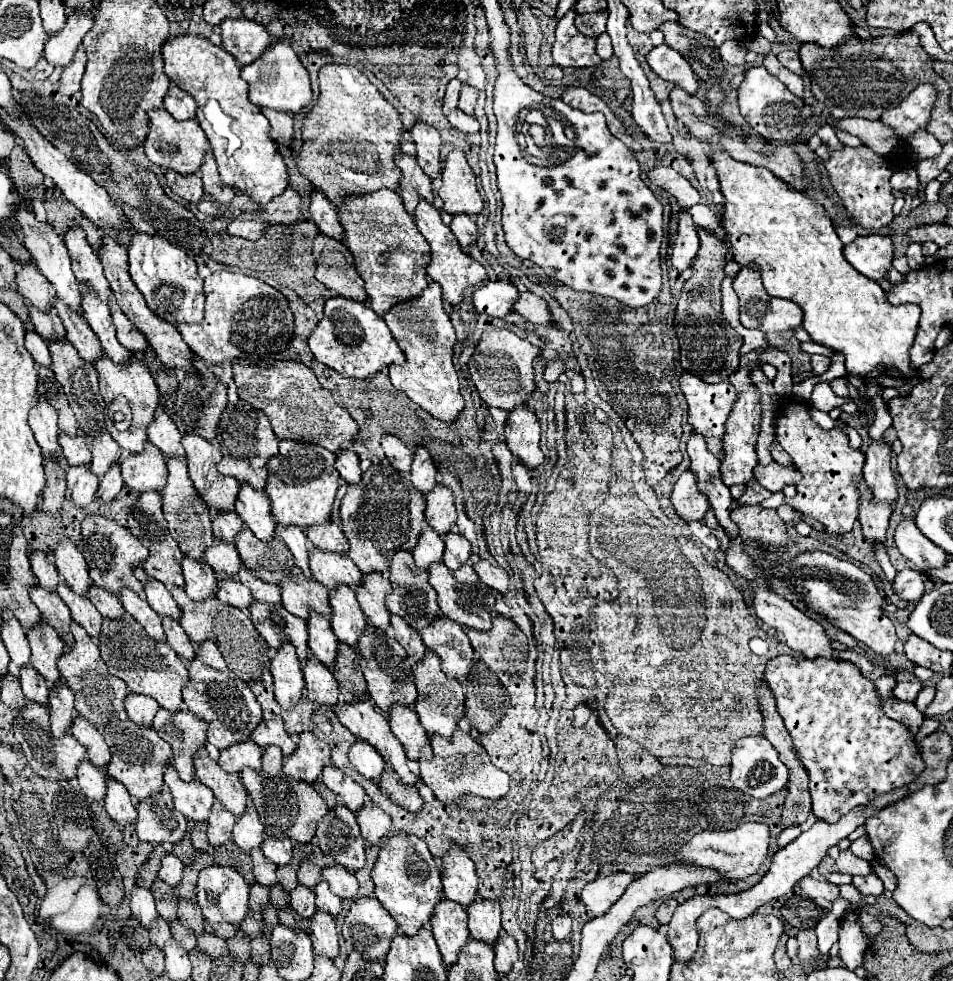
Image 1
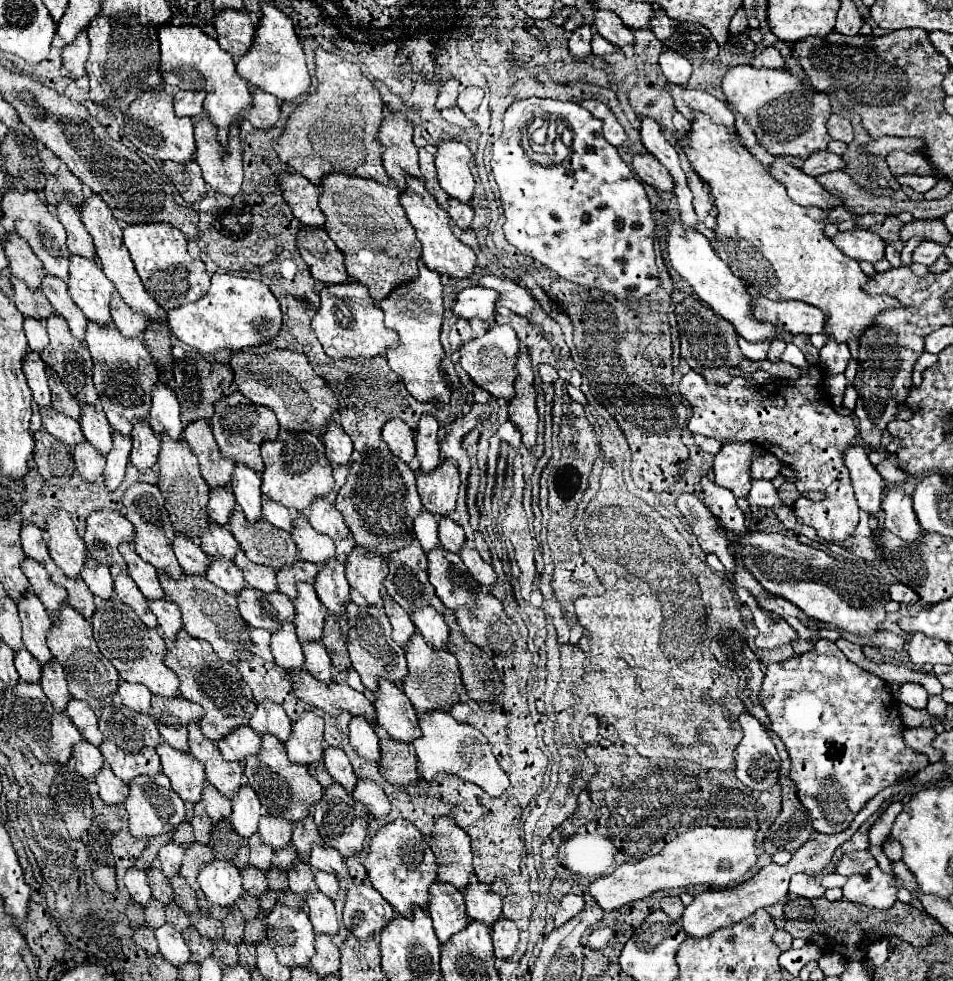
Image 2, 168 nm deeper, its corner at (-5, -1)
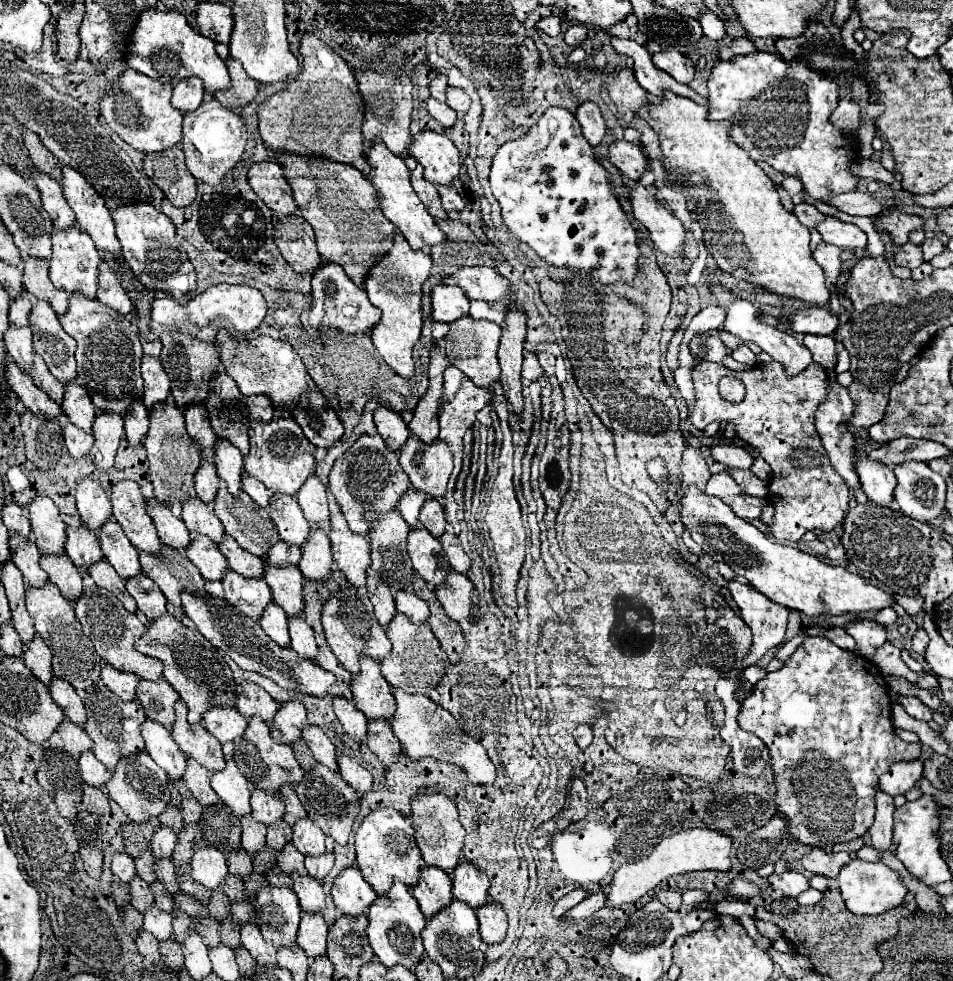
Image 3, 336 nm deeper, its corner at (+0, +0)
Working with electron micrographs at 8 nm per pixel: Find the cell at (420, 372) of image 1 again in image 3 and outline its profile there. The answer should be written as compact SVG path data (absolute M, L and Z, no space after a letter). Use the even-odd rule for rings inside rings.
M394 233L392 249L370 267L364 287L368 291L370 301L382 311L380 321L372 327L370 339L382 359L402 377L414 375L414 361L412 361L412 347L416 345L422 329L422 313L420 313L420 299L422 299L422 283L430 275L430 255L424 251L414 251L408 241Z

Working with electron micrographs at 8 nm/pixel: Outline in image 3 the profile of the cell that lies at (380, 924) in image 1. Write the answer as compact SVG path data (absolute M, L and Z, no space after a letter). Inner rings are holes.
M358 867L344 869L332 885L332 899L336 907L346 915L366 913L376 899L376 891L364 881Z

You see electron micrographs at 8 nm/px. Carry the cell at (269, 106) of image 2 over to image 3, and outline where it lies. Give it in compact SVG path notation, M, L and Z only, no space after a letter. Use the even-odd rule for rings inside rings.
M226 57L224 61L226 61L226 67L230 71L232 85L228 89L216 91L214 97L228 109L242 107L244 103L248 103L248 101L252 101L256 97L258 85L256 85L254 79L248 79L248 75L244 75L244 69L240 67L240 63L236 63L236 59Z

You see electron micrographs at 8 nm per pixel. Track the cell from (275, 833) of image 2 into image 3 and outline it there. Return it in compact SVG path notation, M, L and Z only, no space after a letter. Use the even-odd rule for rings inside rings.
M254 789L250 793L250 805L252 805L252 817L264 825L276 823L284 815L284 803L276 791Z

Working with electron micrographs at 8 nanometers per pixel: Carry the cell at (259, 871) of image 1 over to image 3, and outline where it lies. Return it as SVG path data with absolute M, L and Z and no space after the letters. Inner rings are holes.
M252 815L240 817L240 825L242 825L242 847L250 855L254 855L266 845L266 825L254 821Z

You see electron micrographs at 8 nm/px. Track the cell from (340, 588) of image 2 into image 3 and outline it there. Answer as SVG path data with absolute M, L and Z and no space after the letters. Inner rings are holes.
M320 527L310 529L308 541L302 545L302 559L298 563L306 579L328 579L332 573L332 553L328 535Z

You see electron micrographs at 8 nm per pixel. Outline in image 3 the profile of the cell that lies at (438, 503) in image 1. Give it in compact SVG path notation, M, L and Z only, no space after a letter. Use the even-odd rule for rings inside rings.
M410 433L406 445L398 451L398 459L416 491L432 499L446 493L446 483L452 473L452 451L440 437L432 445L426 445L418 435Z

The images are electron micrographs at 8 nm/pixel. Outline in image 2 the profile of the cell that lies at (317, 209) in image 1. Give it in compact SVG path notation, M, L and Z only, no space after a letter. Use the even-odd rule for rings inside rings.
M289 172L279 176L283 186L283 196L289 202L293 214L297 220L301 220L303 226L325 226L325 216L319 208L319 190L315 184L311 184L305 176L297 172Z

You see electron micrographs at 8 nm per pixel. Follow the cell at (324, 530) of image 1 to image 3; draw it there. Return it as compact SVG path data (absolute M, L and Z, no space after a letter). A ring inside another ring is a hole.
M310 473L304 485L298 489L296 499L304 511L304 517L310 523L326 523L328 521L328 497L326 497L326 487L318 479L316 473Z

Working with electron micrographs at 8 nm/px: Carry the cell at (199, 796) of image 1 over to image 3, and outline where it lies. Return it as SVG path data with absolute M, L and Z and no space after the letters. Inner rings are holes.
M146 719L140 725L142 739L146 743L148 755L170 775L170 779L182 779L182 773L186 769L186 757L176 747L170 731L152 719Z

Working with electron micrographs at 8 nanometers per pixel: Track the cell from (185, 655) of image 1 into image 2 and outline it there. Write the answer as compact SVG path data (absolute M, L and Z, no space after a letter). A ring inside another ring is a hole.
M151 600L149 602L151 612L157 616L159 620L159 628L163 630L163 638L167 640L167 644L177 640L177 632L183 628L181 624L181 610L177 608L177 604L173 604L171 600Z

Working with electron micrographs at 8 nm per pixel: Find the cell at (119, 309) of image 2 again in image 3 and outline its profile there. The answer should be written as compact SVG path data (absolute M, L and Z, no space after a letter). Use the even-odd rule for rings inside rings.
M100 263L100 277L98 277L98 295L96 299L100 299L104 305L120 311L122 315L130 313L132 309L132 301L128 299L124 287L118 281L116 271L108 265L108 263Z

